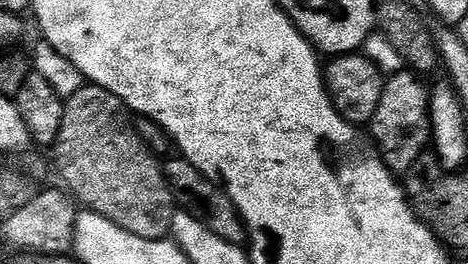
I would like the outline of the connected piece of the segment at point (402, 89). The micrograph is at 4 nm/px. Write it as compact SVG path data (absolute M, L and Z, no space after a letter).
M400 69L386 76L381 101L377 105L377 113L373 113L369 124L369 135L373 140L378 152L387 162L388 169L393 173L406 173L420 156L429 147L429 140L432 138L431 115L429 104L428 88L423 88L423 83L418 74L410 69Z

